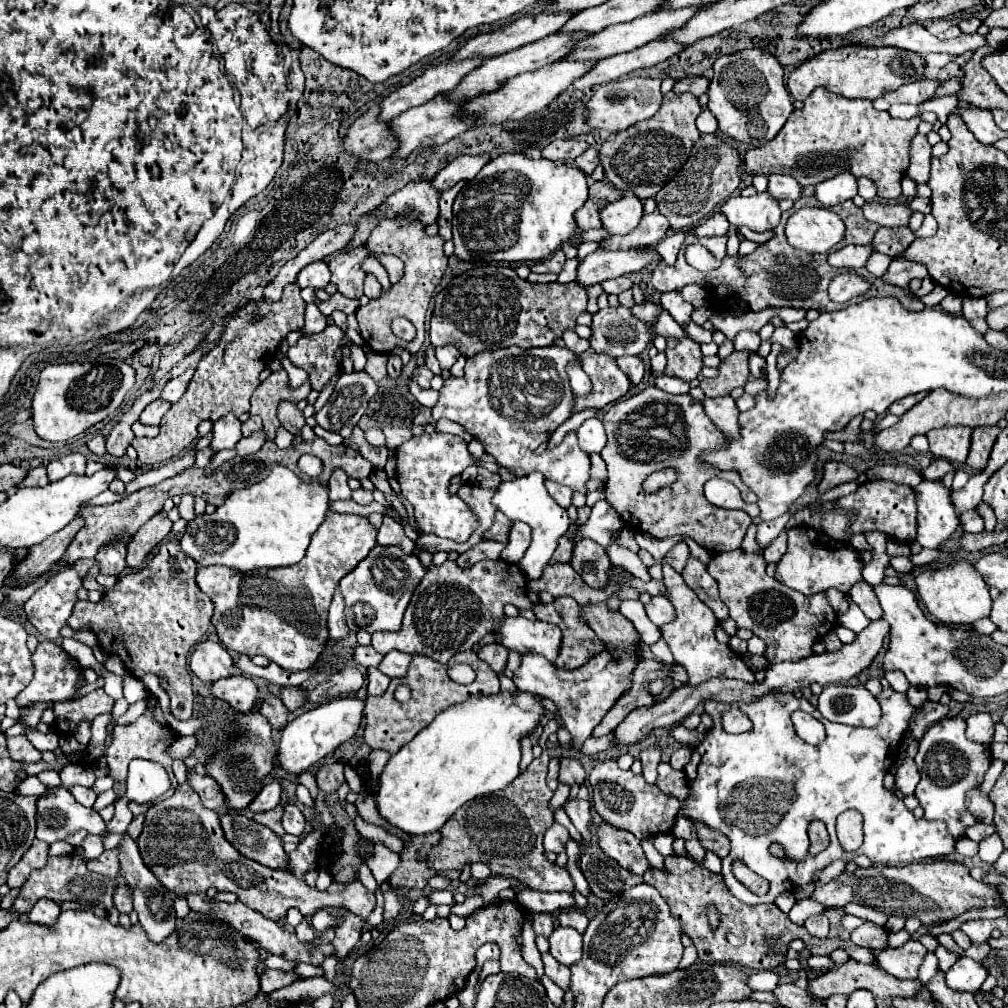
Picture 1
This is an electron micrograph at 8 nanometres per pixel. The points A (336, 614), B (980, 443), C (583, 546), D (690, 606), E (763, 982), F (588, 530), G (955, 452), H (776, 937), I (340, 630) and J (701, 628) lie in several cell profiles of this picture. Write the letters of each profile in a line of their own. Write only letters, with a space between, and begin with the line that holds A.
A I
B
C
D J
E
F
G
H

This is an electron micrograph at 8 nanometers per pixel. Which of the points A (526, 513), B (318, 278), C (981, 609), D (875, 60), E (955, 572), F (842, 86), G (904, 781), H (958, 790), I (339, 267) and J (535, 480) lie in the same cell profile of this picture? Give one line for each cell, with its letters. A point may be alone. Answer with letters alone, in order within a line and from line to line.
A J
B
C E
D F
G
H
I

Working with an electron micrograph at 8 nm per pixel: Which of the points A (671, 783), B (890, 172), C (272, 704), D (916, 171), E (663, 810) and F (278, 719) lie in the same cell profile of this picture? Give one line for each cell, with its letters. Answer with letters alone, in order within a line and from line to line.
A
B
C F
D
E

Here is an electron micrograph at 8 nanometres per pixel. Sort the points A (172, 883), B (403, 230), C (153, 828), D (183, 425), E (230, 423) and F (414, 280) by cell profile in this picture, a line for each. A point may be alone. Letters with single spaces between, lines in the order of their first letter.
A C
B F
D
E

